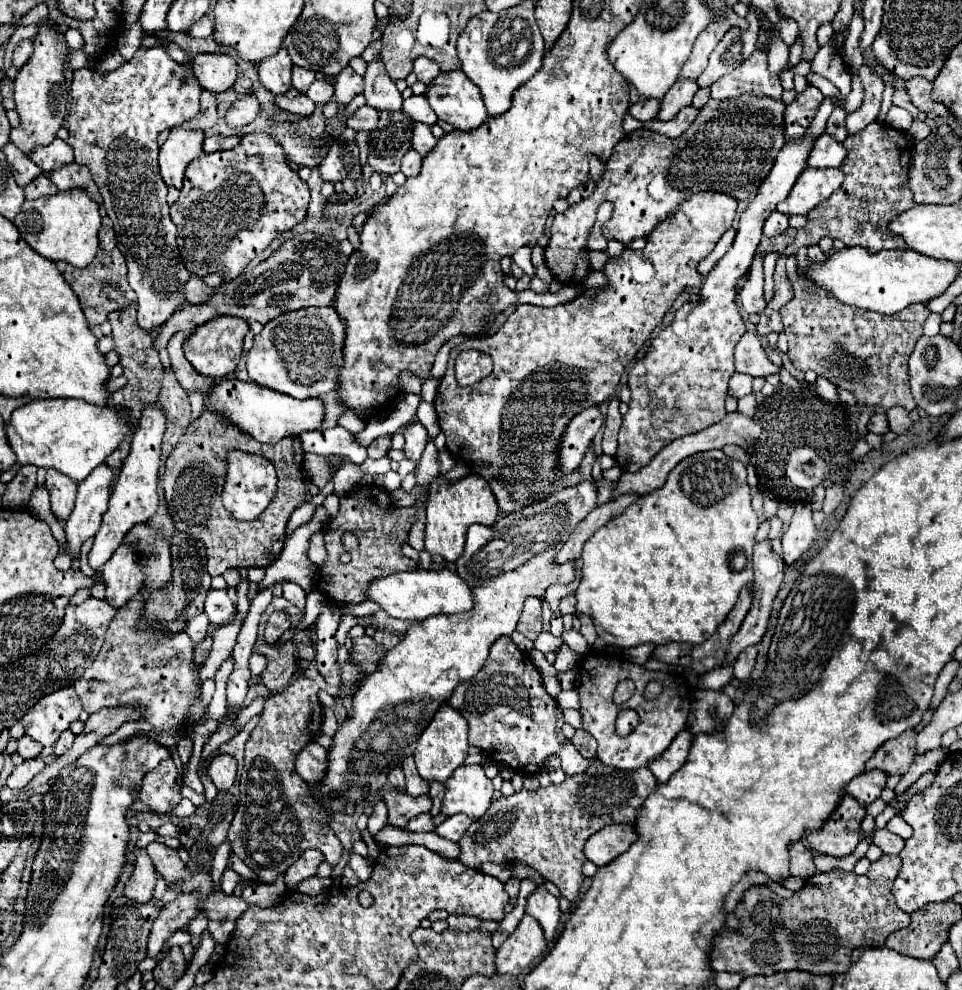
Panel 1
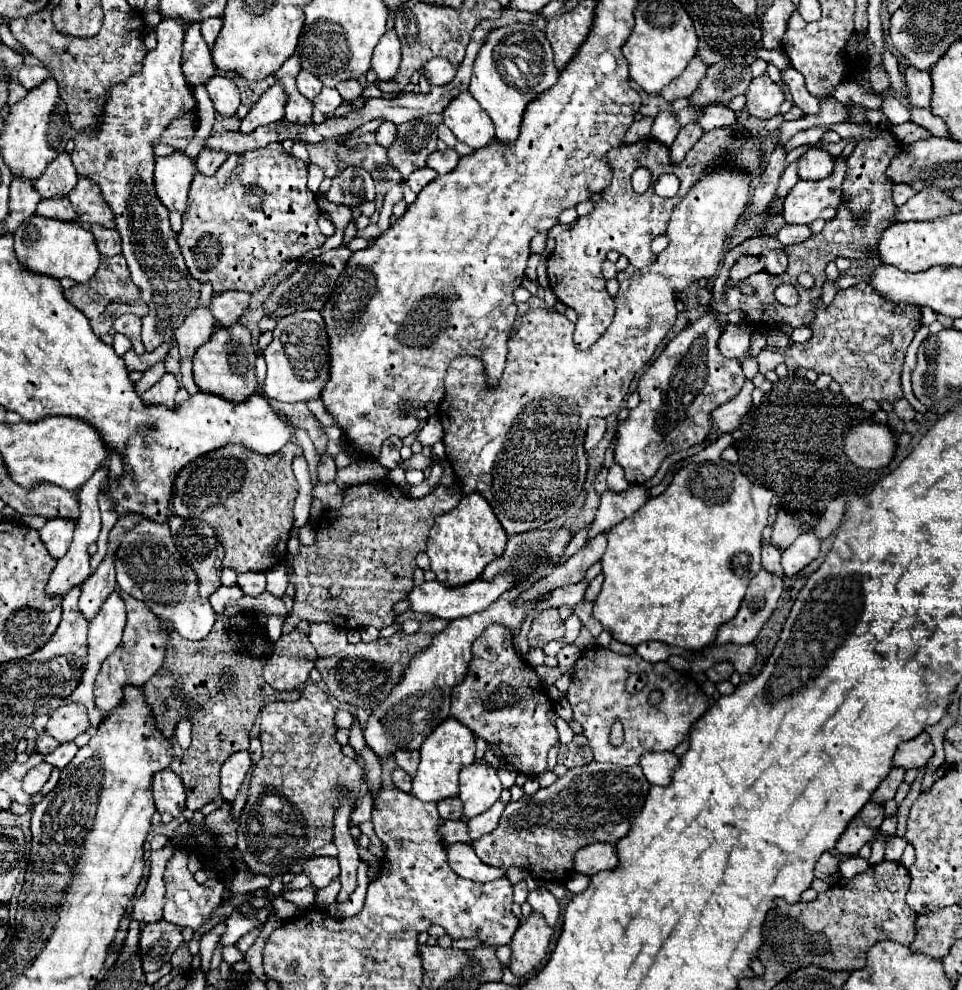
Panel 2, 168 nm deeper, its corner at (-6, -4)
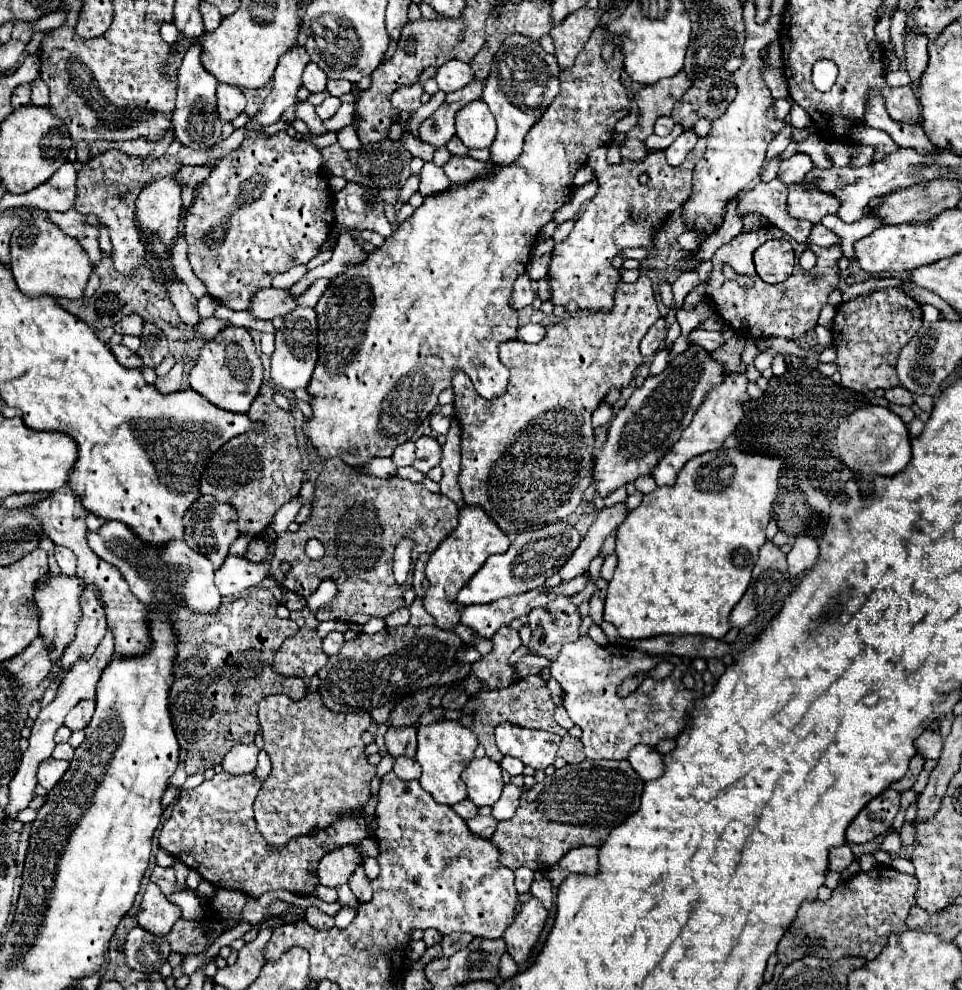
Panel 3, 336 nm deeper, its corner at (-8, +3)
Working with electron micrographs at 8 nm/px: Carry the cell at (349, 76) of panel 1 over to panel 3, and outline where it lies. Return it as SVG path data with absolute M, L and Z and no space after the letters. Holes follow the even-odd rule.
M328 79L326 91L328 91L330 95L340 97L340 95L344 95L344 93L350 93L350 89L352 89L352 83L346 81L346 79Z

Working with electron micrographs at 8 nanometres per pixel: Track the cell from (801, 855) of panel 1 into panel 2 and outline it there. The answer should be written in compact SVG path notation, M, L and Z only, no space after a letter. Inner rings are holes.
M824 852L820 856L820 860L816 862L814 874L816 874L816 878L828 878L828 876L838 874L838 866L840 866L840 860L832 852Z

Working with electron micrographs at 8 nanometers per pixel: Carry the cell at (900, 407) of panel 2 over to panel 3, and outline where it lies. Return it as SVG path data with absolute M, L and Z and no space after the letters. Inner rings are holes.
M892 387L892 389L888 389L886 391L886 399L890 403L896 403L896 405L906 405L906 407L912 405L912 395L904 387Z

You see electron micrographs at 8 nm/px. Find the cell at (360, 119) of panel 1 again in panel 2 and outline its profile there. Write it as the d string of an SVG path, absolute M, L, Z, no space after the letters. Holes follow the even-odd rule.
M384 122L382 126L380 126L380 130L376 132L376 142L380 144L380 146L390 146L390 142L396 138L396 132L398 132L398 128L396 128L396 124L392 124L392 122Z

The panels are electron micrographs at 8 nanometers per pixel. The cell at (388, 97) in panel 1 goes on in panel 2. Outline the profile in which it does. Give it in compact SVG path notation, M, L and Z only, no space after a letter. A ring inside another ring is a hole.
M386 30L374 50L372 70L376 70L380 82L394 78L398 66L400 66L400 40L396 30Z

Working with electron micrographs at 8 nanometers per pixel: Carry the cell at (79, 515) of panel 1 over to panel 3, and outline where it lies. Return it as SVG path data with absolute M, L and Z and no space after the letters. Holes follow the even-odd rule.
M48 575L48 581L40 587L36 587L34 601L40 607L40 635L54 647L54 657L60 657L68 643L74 639L74 631L82 619L82 607L80 597L86 589L84 579L78 575Z

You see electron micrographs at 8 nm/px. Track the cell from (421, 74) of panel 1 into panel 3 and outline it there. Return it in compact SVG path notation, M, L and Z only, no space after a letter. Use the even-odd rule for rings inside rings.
M452 59L450 63L444 63L436 69L434 79L444 93L452 93L472 81L472 71L470 71L468 63L460 61L460 59Z

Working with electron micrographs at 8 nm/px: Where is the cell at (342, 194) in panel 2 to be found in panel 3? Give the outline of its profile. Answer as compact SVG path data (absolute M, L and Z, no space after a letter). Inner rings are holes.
M348 181L346 187L334 195L334 215L338 223L338 227L332 231L334 239L338 237L340 227L370 229L384 237L392 235L392 225L384 217L382 199L378 195L378 189L368 189L360 183Z

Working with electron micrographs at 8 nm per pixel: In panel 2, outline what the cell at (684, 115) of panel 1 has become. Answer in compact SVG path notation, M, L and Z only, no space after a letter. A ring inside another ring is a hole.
M692 122L692 124L680 128L680 132L678 132L674 144L670 146L670 160L672 160L672 164L682 162L682 158L684 158L684 156L688 154L688 150L700 140L702 134L704 134L704 132L702 132L700 124L696 124L696 122Z

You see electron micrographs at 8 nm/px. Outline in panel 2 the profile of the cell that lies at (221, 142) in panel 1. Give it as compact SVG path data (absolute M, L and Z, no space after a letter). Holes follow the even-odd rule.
M202 150L196 158L196 170L204 176L210 176L220 168L220 164L224 160L226 160L226 154L220 154L220 152L214 152L214 150Z

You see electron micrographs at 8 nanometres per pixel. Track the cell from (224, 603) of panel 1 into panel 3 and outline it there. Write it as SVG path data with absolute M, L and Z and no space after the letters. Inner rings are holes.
M228 555L224 565L216 571L216 587L222 597L236 597L244 593L248 587L258 585L262 579L268 577L270 559L264 563L250 563L244 557Z

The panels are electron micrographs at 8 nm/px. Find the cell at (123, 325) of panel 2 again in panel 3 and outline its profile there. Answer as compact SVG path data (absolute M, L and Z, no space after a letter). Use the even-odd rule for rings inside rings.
M130 313L130 315L126 315L126 317L122 317L120 319L120 323L116 323L114 325L114 331L116 333L128 333L128 335L140 335L142 333L142 319L140 319L140 315L138 313Z

